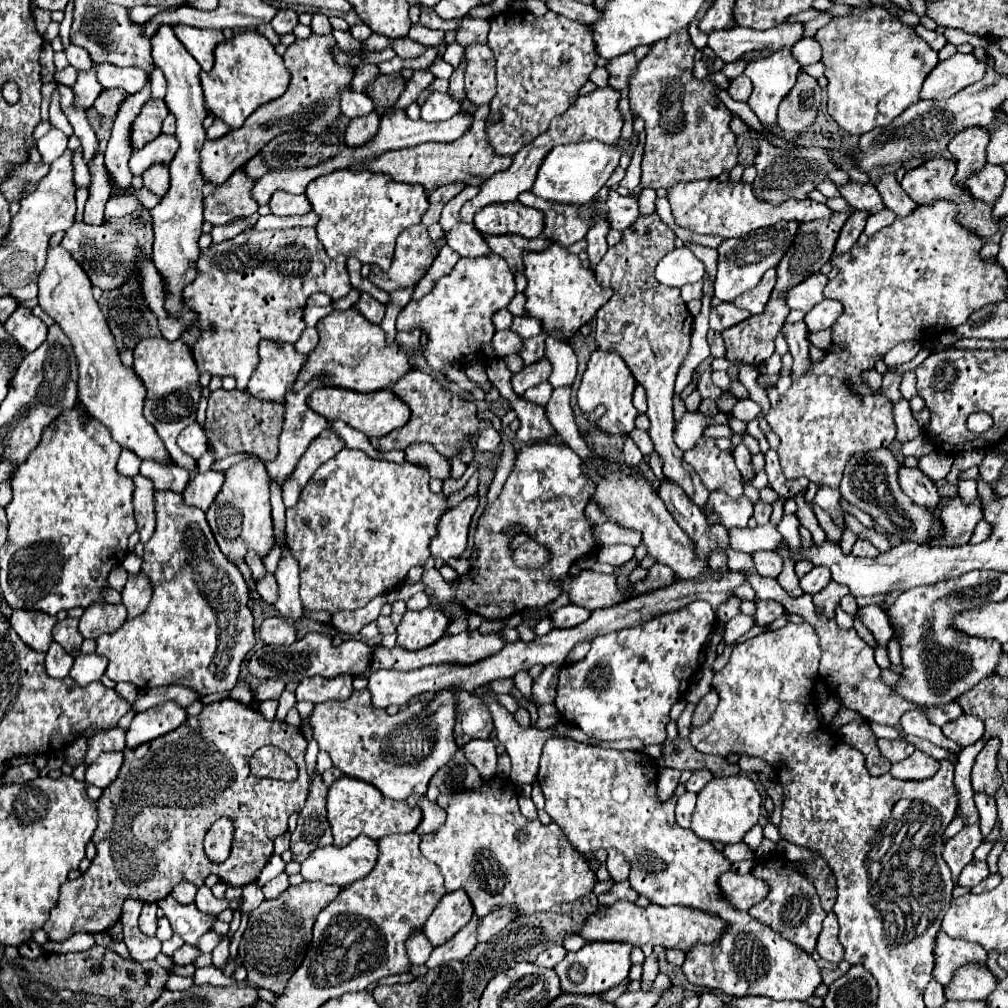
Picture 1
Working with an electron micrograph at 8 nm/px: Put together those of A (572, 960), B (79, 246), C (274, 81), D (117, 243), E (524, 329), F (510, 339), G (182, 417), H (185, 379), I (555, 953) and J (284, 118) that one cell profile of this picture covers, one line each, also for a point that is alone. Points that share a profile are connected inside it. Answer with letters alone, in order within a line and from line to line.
A
B D
C
E
F
G H
I
J

